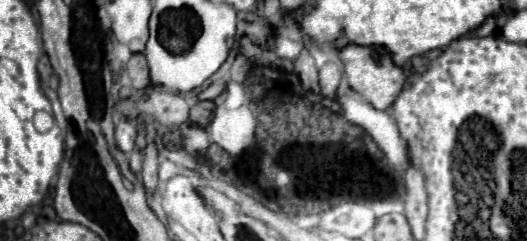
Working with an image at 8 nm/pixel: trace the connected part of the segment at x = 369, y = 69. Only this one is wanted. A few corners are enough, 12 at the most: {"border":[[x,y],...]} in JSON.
{"border":[[382,46],[338,50],[346,78],[376,110],[390,110],[406,74]]}

